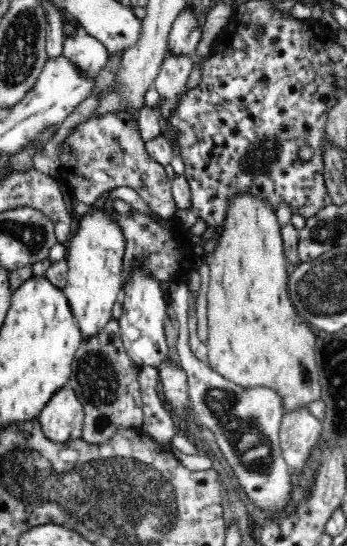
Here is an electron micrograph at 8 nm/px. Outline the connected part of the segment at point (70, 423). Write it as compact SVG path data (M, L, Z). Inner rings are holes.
M63 385L45 403L38 420L43 433L56 443L81 438L84 427L82 402L71 387Z

